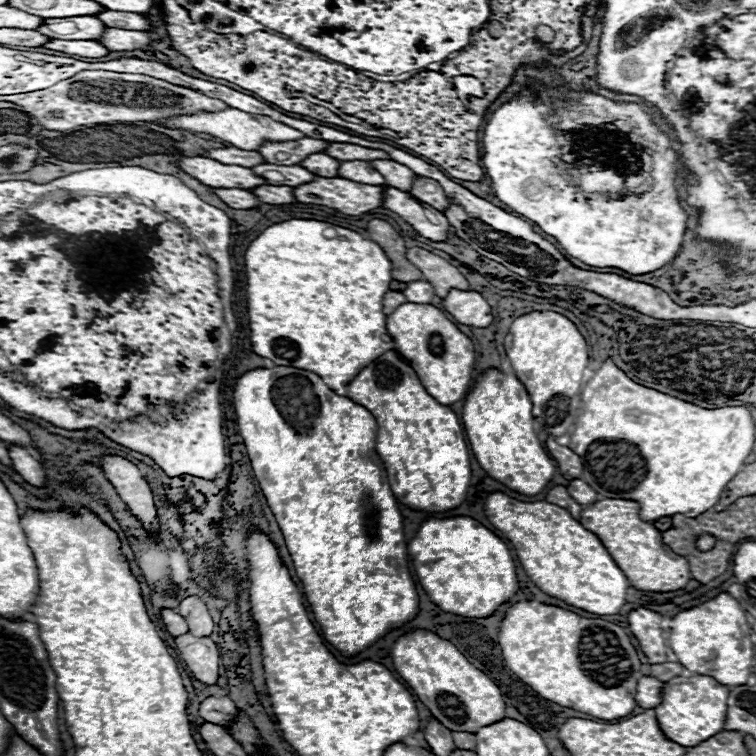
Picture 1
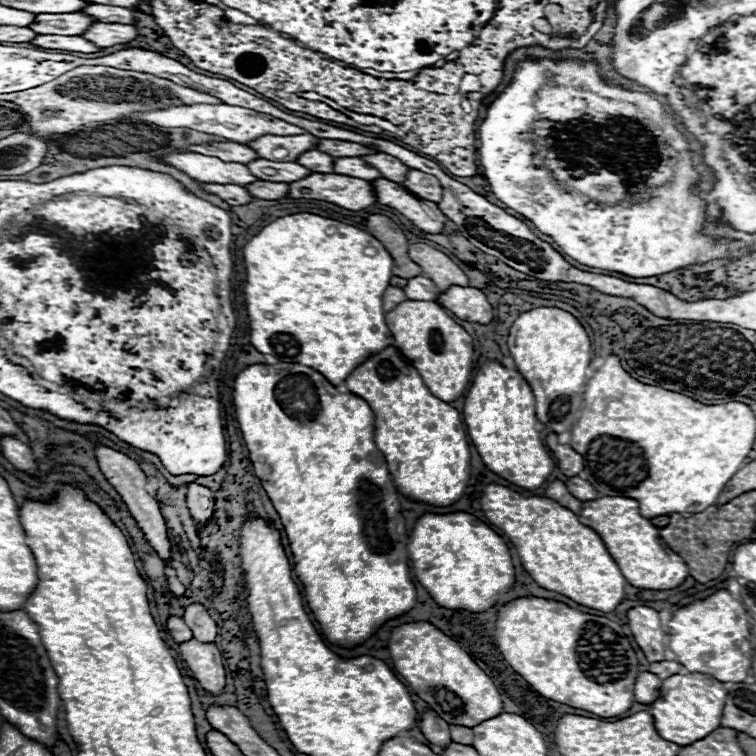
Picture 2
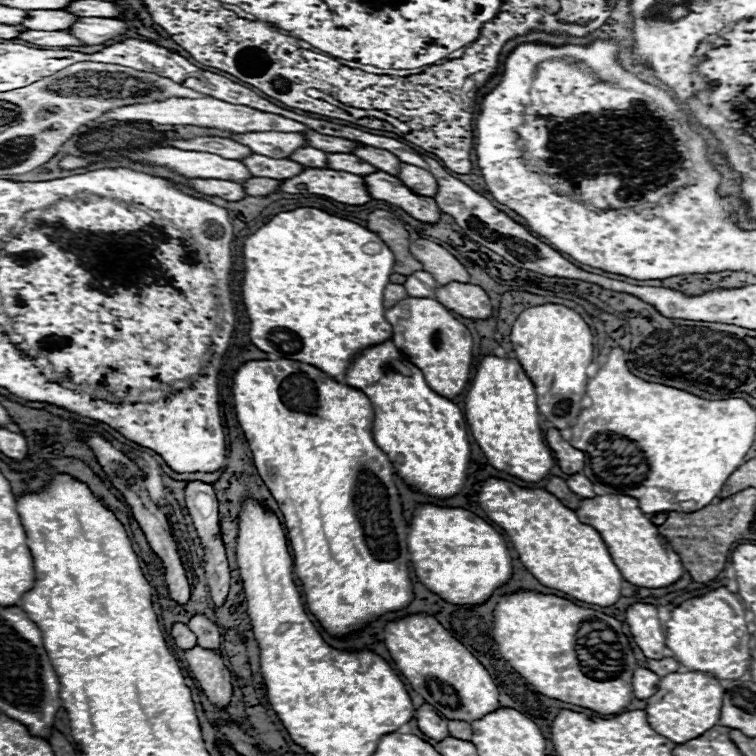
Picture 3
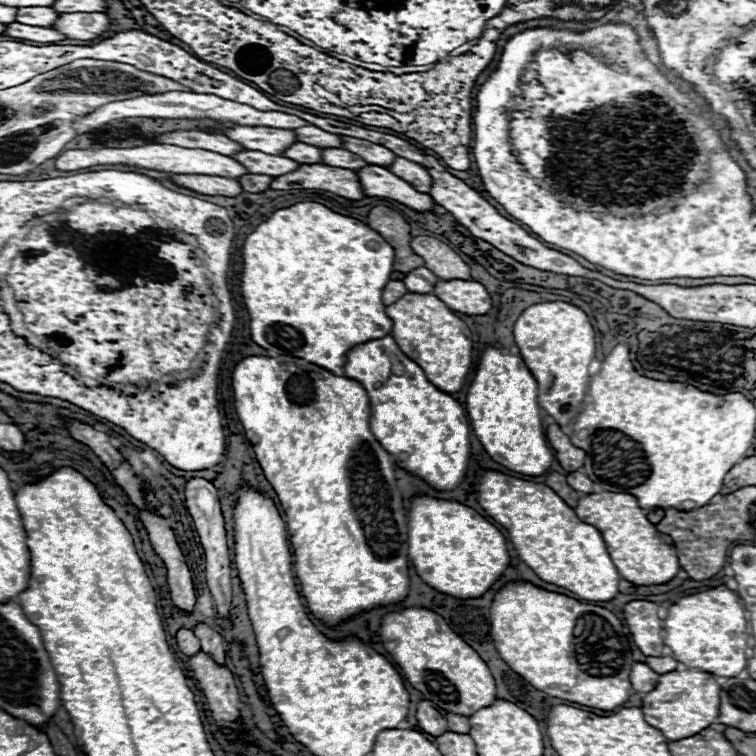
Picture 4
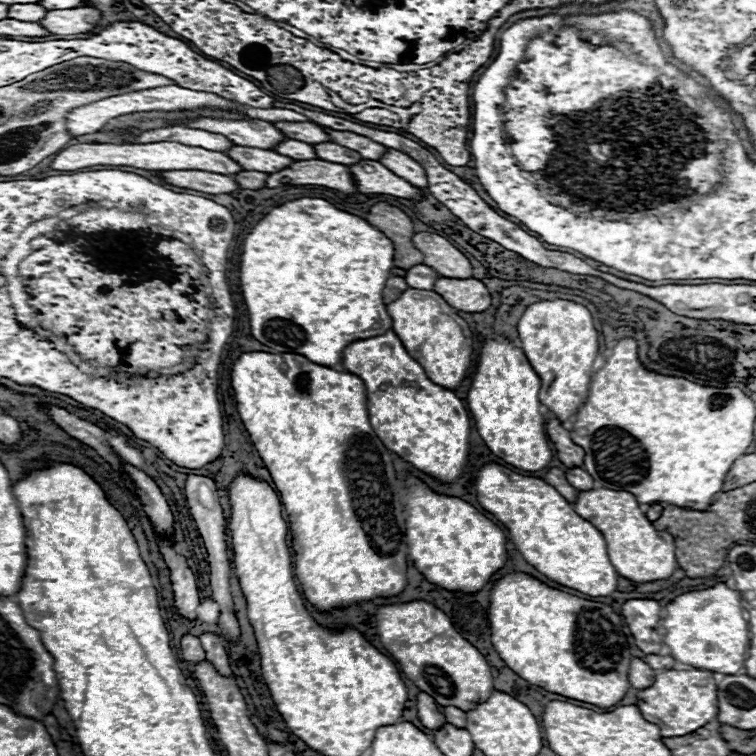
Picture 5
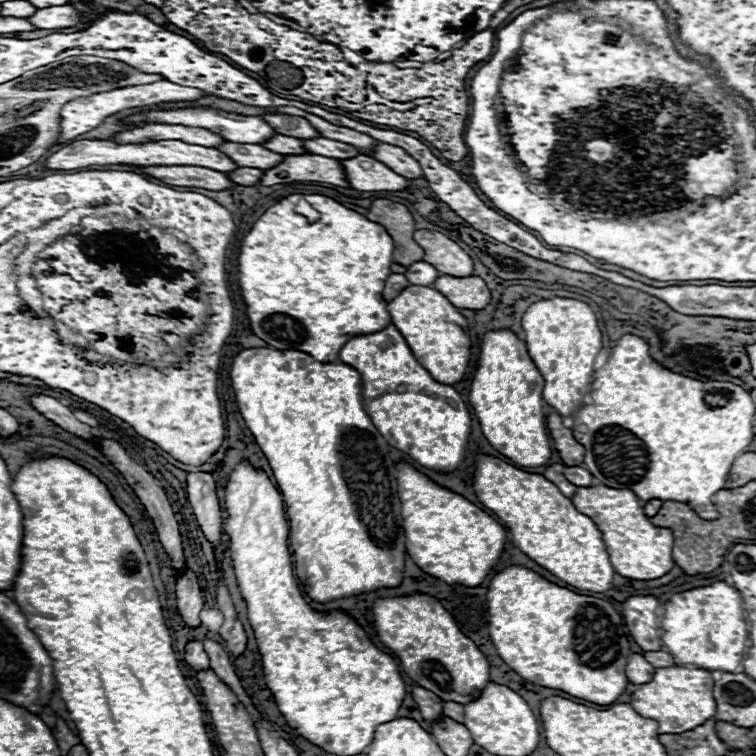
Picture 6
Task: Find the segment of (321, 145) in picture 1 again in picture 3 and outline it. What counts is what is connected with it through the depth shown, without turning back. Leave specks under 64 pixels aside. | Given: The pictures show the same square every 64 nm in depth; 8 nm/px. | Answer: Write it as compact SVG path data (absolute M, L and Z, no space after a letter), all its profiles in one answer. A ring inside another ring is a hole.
M250 132L232 136L232 140L248 146L254 154L288 158L296 148L306 146L306 140L298 132Z

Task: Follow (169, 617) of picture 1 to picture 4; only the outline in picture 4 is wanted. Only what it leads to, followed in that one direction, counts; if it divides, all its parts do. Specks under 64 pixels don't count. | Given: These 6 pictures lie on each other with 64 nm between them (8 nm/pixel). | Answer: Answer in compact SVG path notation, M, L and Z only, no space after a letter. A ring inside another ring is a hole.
M186 628L178 630L176 640L178 640L178 648L180 648L180 652L186 654L186 656L194 656L194 652L200 650L200 640L194 636L192 630L186 630Z

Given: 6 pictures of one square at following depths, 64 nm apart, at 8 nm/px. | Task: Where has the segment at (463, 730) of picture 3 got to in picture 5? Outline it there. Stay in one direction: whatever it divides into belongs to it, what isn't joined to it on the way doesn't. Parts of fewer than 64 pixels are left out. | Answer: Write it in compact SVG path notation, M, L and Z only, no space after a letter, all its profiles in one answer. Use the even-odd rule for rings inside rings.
M444 708L442 712L446 716L446 722L450 722L458 728L466 728L466 712L462 712L460 708Z

